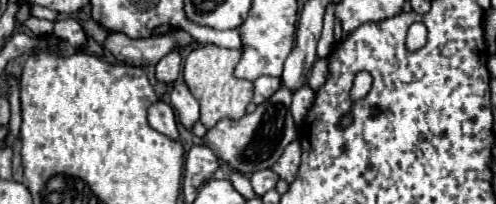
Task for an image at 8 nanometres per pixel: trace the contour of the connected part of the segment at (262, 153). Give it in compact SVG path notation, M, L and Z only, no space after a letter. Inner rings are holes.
M281 86L267 102L259 104L253 114L245 114L239 120L219 120L203 136L205 146L209 146L223 162L229 164L229 168L239 174L253 174L257 170L271 168L279 160L287 144L297 140L295 122L291 116L291 96L293 94L289 94L289 90Z

